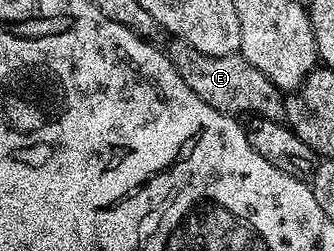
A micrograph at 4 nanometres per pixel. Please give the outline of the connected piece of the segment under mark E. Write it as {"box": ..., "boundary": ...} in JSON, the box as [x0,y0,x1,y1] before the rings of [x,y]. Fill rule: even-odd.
{"box":[166,38,285,119],"boundary":[[[172,38],[169,43],[166,53],[178,76],[186,80],[186,84],[199,98],[206,100],[210,110],[233,116],[252,114],[248,116],[283,119],[285,95],[238,52],[226,56],[206,56],[206,52],[198,52],[198,48],[186,44],[180,38]]]}

